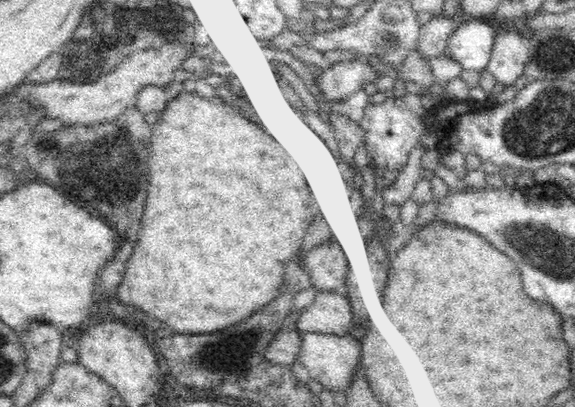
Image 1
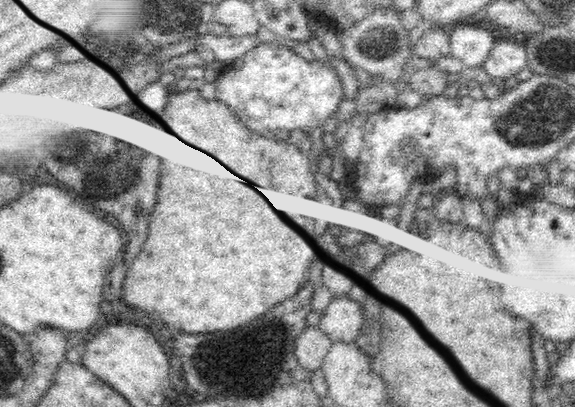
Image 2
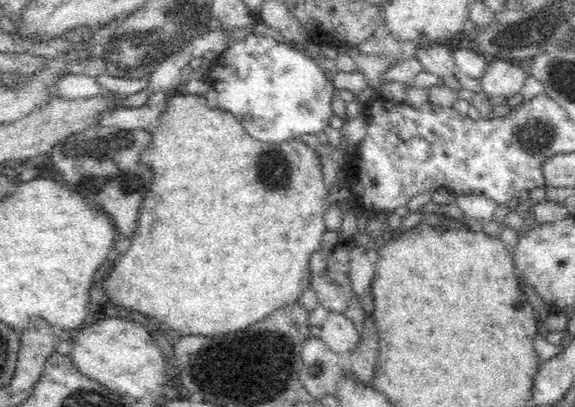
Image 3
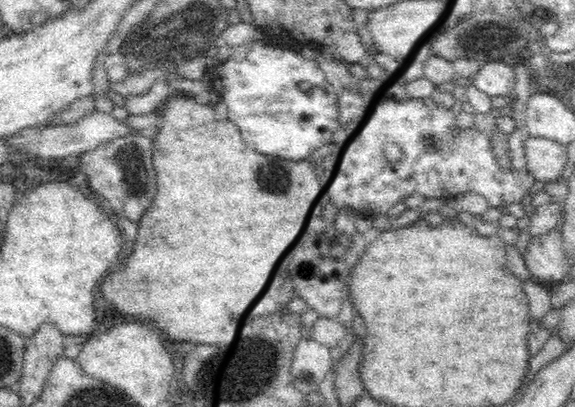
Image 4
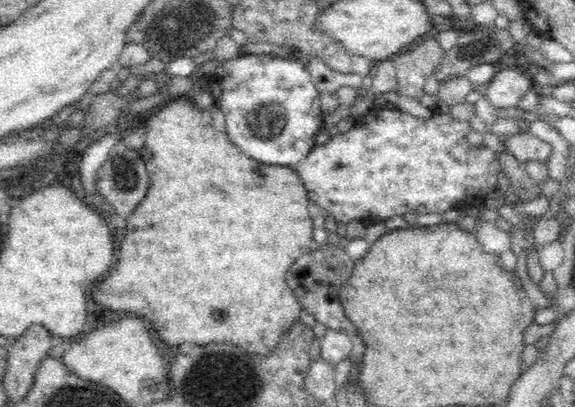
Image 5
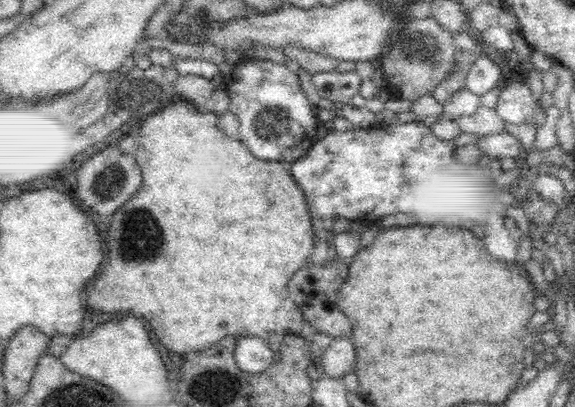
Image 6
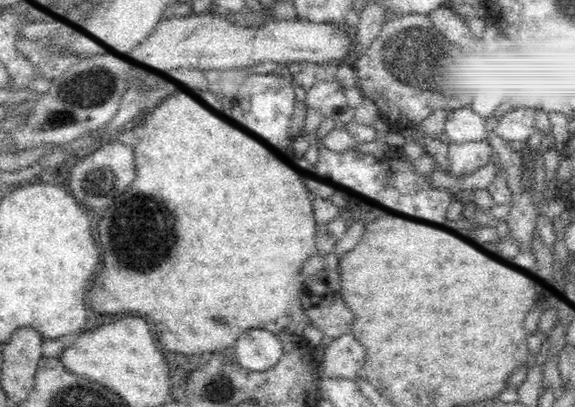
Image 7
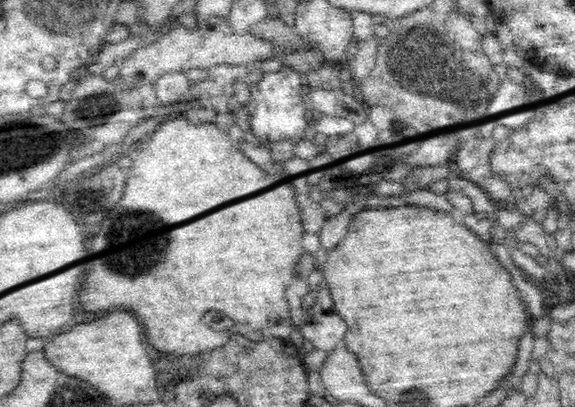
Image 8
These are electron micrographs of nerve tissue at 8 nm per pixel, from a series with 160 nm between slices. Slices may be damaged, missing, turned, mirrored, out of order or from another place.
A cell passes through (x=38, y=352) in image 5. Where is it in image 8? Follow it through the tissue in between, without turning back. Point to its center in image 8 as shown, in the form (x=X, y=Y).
(x=6, y=352)

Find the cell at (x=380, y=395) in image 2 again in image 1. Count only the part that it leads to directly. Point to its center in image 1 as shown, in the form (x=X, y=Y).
(x=330, y=359)

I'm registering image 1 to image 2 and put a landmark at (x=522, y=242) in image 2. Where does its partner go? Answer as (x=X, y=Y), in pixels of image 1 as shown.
(x=530, y=239)

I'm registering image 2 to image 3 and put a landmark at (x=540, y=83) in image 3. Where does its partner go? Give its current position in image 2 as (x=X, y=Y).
(x=543, y=69)

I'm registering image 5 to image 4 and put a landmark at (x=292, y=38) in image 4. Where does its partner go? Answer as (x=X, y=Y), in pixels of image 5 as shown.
(x=282, y=34)

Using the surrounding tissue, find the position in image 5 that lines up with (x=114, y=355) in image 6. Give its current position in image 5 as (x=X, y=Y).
(x=111, y=357)

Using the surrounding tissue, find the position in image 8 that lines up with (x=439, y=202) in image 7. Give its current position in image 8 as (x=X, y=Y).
(x=439, y=180)

